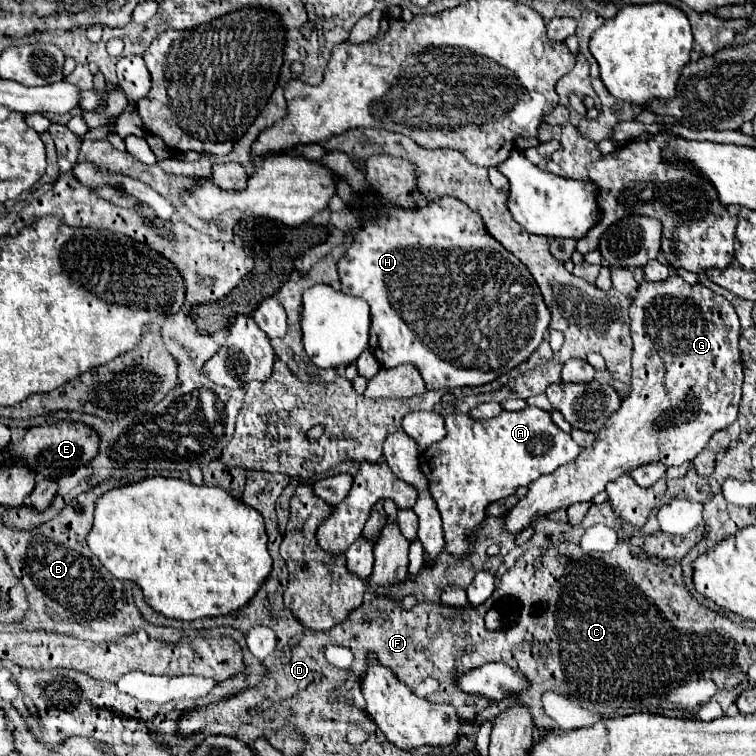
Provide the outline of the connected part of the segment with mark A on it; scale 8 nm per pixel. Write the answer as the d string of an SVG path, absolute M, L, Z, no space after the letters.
M526 406L520 412L502 412L490 420L472 420L468 414L444 416L446 436L420 454L420 468L428 480L430 496L438 504L444 522L444 538L448 554L462 558L470 554L470 538L476 534L480 522L486 518L488 504L512 496L520 486L532 484L542 474L554 472L558 466L574 460L580 454L580 446L562 432L550 418L550 412L538 406Z

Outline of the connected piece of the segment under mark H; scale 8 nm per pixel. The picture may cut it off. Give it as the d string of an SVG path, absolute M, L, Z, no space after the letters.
M416 192L414 198L420 204L416 212L392 208L388 204L384 204L384 208L380 208L378 212L370 212L368 204L362 196L354 198L354 206L362 214L362 228L356 232L356 240L354 240L352 248L338 262L338 276L340 276L342 292L364 298L368 302L370 314L372 314L370 350L378 358L382 368L396 368L400 364L412 364L420 370L428 390L444 390L444 388L460 388L460 386L474 388L474 386L488 384L488 382L496 380L498 376L502 376L504 372L510 372L512 368L516 368L540 346L540 342L544 340L544 334L548 330L550 312L542 300L542 294L540 294L538 284L534 282L532 274L528 274L526 266L486 232L482 218L474 210L470 210L464 202L454 200L454 198L442 198L440 202L428 202L420 192Z

